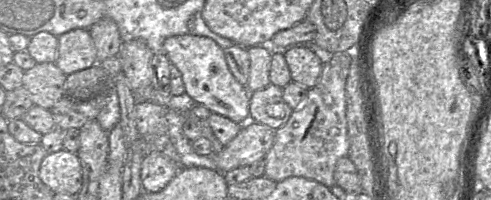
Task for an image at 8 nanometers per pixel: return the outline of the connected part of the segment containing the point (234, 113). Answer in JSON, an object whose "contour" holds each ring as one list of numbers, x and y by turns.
{"contour":[[196,35,171,36,165,39,163,52,180,71,185,93,195,103,202,104,212,113,222,115,238,124,250,120,250,92,234,78,227,66,223,49,215,41]]}

